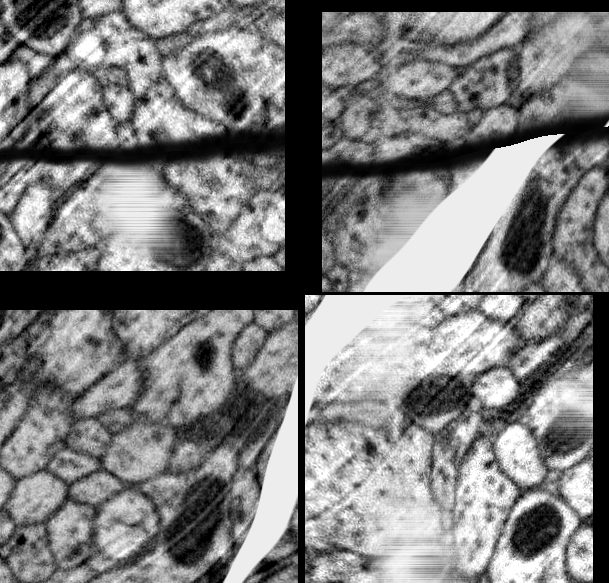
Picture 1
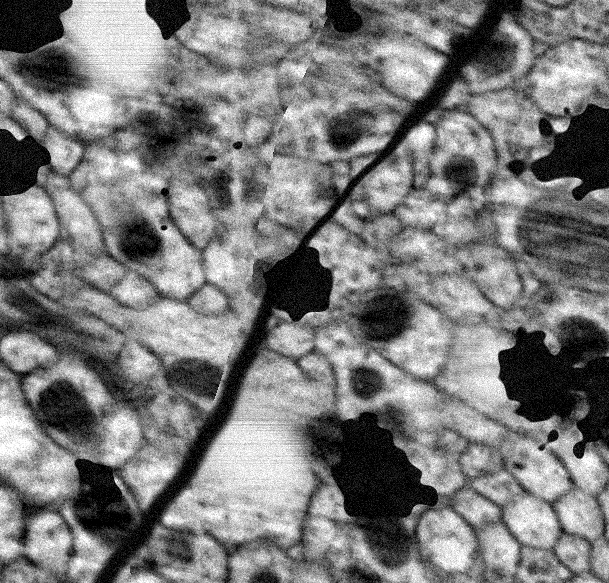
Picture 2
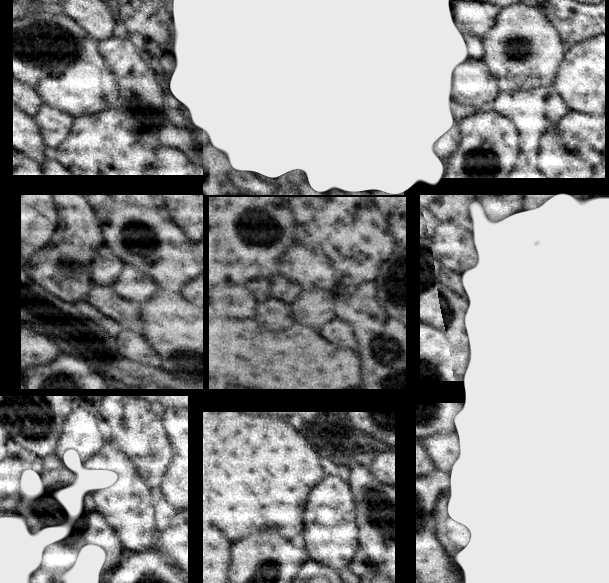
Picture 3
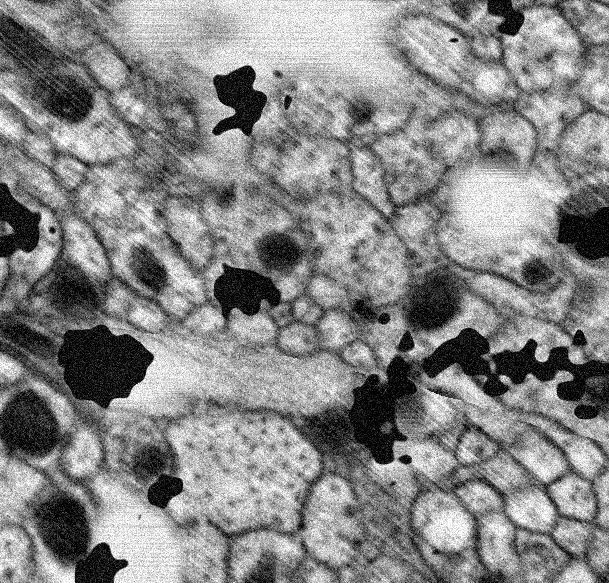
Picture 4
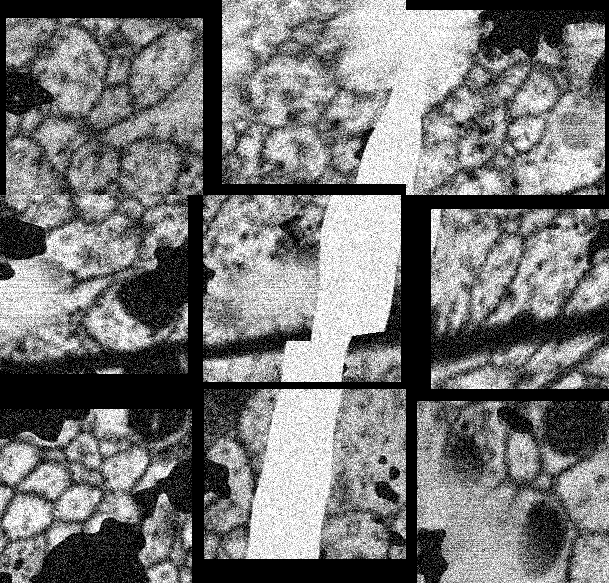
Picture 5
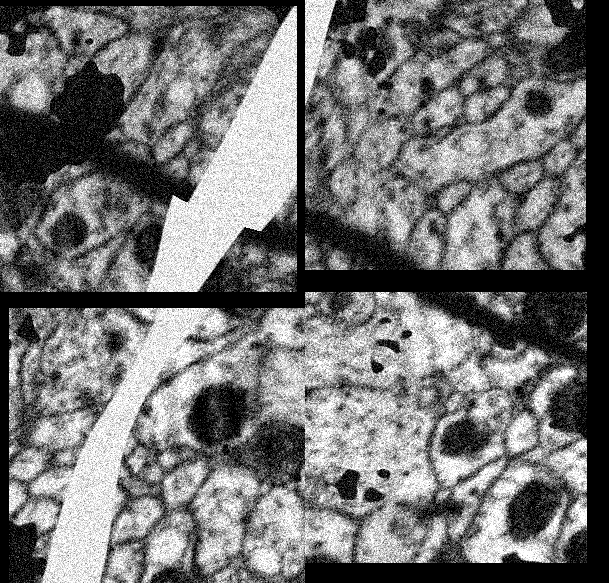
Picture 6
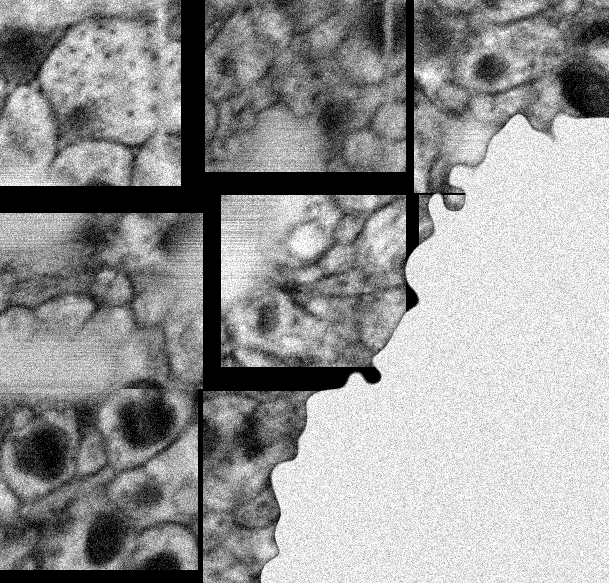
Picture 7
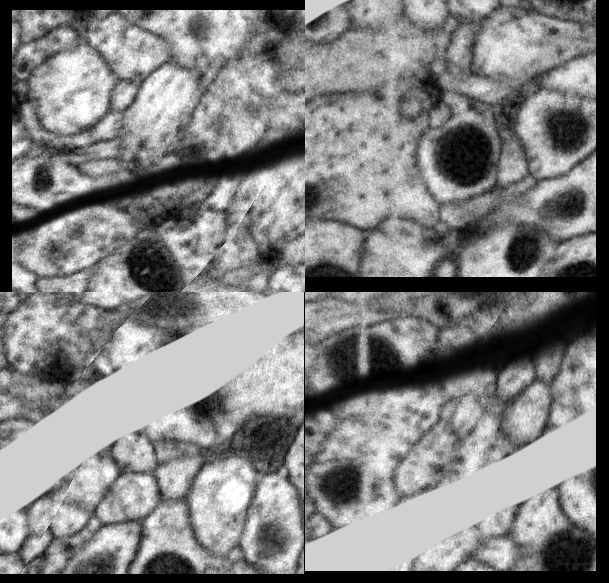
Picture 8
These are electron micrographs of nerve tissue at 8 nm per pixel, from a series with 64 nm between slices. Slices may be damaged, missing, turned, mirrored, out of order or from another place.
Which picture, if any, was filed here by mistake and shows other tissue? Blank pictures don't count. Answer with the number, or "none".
none

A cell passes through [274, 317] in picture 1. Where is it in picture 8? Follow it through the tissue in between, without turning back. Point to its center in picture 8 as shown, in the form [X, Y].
[290, 282]

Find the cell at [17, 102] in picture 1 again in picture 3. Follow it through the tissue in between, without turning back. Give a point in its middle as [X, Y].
[555, 162]

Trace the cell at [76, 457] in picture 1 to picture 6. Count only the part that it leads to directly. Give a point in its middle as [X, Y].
[62, 484]

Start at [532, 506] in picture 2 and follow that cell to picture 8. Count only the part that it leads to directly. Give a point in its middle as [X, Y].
[63, 521]

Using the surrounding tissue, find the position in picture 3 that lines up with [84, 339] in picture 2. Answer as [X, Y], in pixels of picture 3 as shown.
[82, 331]

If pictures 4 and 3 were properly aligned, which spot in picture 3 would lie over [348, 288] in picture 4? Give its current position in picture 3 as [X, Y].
[327, 265]

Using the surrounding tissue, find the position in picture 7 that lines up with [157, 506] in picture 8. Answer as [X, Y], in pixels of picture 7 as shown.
[132, 336]

